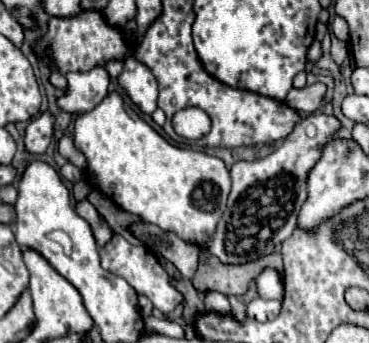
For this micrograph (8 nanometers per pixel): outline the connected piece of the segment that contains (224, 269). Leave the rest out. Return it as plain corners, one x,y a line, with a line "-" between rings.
201,250
199,268
197,268
191,282
193,282
193,288
199,294
217,290
225,296
231,296
231,294
241,296
241,294
245,294
249,284
255,280
255,276
265,266
271,266
271,268
283,272
281,254
271,252
271,254
265,254
257,260
245,262
245,264
223,264
223,262
219,262
219,258
215,258
209,252

